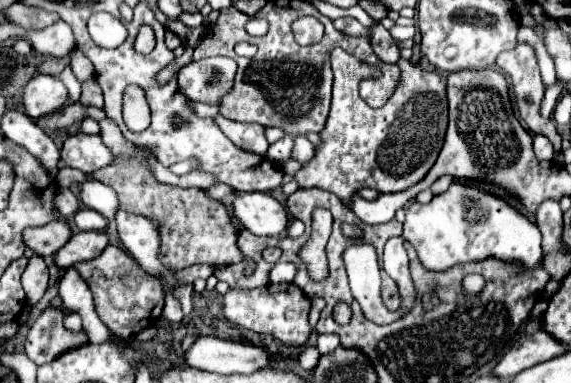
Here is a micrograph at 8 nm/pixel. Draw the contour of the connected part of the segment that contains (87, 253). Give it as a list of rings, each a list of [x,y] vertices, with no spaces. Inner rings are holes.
[[[75,232],[71,240],[53,256],[59,268],[69,268],[79,262],[89,262],[101,256],[101,252],[111,244],[105,232]]]

